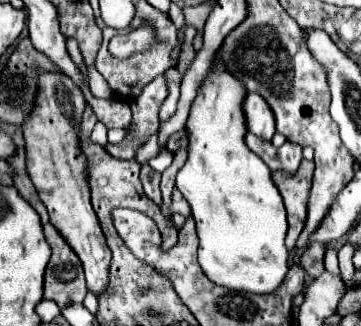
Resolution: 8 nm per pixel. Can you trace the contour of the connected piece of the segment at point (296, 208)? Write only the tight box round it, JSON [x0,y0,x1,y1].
[273,160,313,250]

